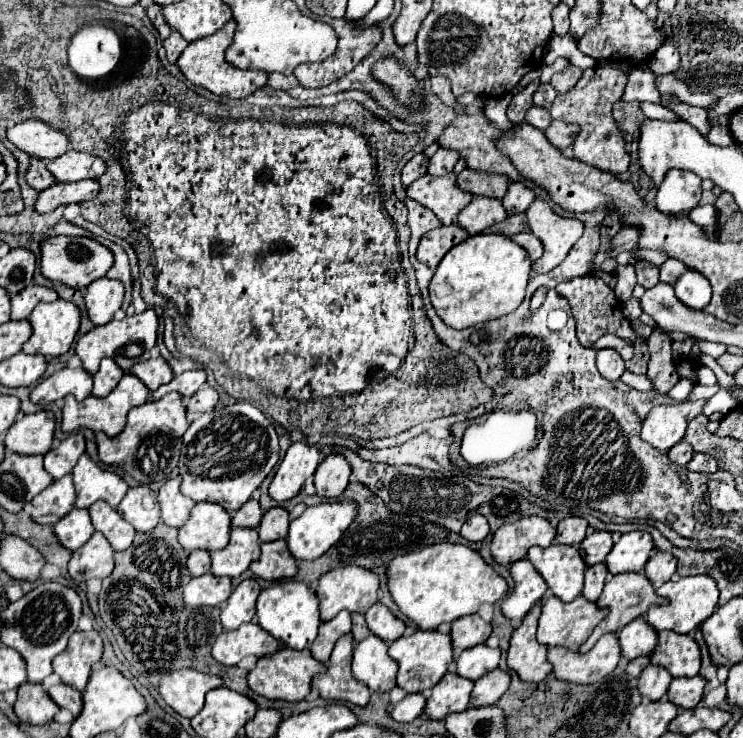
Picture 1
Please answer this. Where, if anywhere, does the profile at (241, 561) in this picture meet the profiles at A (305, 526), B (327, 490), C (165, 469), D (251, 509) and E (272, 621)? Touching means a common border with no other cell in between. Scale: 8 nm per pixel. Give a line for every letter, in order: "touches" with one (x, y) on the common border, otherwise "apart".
A: apart
B: apart
C: apart
D: touches (244, 527)
E: apart

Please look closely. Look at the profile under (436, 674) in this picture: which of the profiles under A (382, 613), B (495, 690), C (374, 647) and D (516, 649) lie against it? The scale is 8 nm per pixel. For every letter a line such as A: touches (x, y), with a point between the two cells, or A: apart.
A: touches (396, 639)
B: apart
C: touches (396, 661)
D: apart

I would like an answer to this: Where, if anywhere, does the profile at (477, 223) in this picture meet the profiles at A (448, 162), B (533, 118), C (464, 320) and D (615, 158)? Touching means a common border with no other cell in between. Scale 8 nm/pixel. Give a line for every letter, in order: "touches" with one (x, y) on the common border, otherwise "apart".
A: apart
B: apart
C: touches (477, 233)
D: apart

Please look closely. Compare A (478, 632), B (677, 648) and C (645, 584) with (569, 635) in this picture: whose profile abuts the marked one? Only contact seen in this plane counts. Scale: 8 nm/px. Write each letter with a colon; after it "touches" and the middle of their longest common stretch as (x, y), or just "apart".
A: apart
B: apart
C: touches (596, 624)

